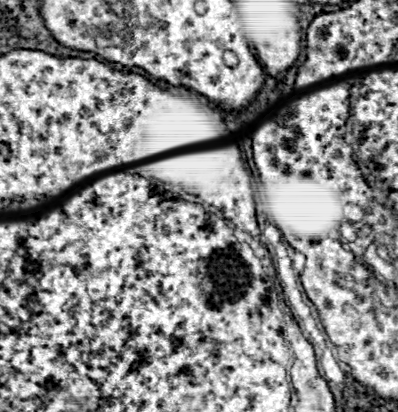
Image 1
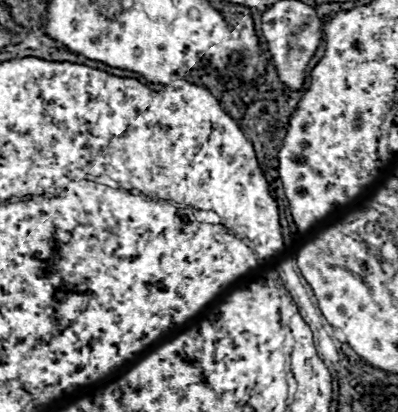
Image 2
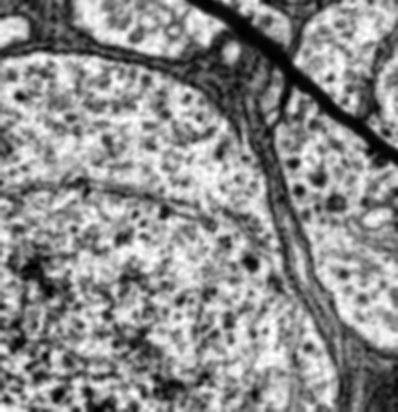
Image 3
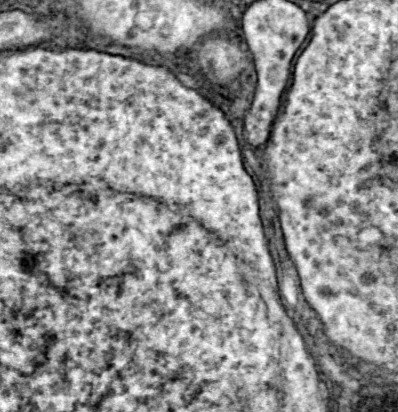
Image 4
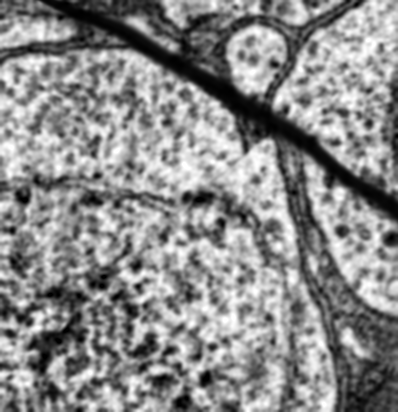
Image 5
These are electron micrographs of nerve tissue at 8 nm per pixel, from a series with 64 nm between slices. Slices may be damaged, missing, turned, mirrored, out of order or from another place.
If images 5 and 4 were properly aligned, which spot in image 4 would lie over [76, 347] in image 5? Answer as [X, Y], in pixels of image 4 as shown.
[59, 368]

